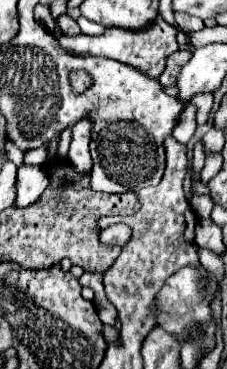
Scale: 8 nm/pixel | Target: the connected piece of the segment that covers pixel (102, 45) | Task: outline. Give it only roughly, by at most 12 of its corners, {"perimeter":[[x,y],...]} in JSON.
{"perimeter":[[162,17],[148,31],[60,35],[74,55],[116,59],[158,79],[178,51]]}

